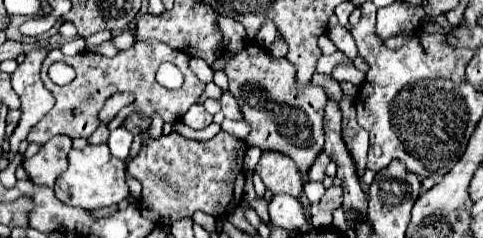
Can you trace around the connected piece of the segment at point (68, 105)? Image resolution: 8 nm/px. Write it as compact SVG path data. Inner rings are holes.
M137 41L131 49L123 51L123 53L117 53L115 57L103 57L103 55L95 55L95 53L79 53L75 57L65 57L59 49L53 49L47 59L43 61L43 67L41 67L41 79L43 79L43 85L53 93L55 97L55 107L29 131L27 135L27 141L29 143L47 143L51 137L55 135L67 135L71 139L77 139L77 137L89 137L97 127L99 127L99 119L97 119L97 113L99 109L103 107L105 99L111 97L113 93L117 91L131 91L137 95L135 103L129 105L127 109L123 109L119 113L117 119L113 119L107 127L109 131L117 129L117 127L123 127L123 123L127 121L129 115L137 113L137 115L143 115L143 117L153 117L155 113L163 115L163 121L165 123L175 123L177 119L183 117L183 113L199 99L199 95L203 93L205 85L195 77L195 73L189 69L189 55L187 53L179 53L175 49L171 49L169 45L161 43L161 41ZM55 61L65 61L69 63L75 71L77 71L77 77L65 85L65 87L57 87L55 83L51 83L49 75L47 75L47 69L51 63ZM163 61L169 61L173 65L177 65L181 69L181 73L185 75L185 83L181 89L177 91L169 91L165 87L161 87L157 81L155 81L155 71L157 67L163 63Z

